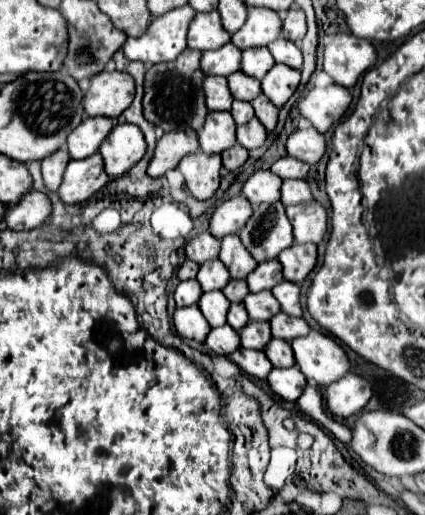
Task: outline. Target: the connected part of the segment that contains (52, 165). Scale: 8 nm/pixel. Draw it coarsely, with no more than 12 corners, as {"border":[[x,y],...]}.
{"border":[[65,148],[41,160],[47,190],[59,188],[71,158]]}

